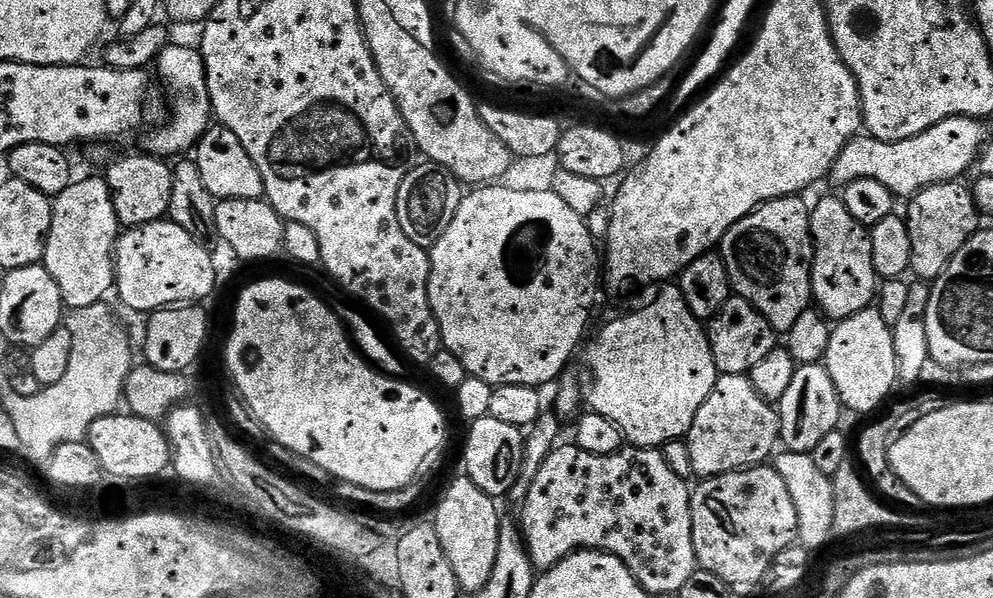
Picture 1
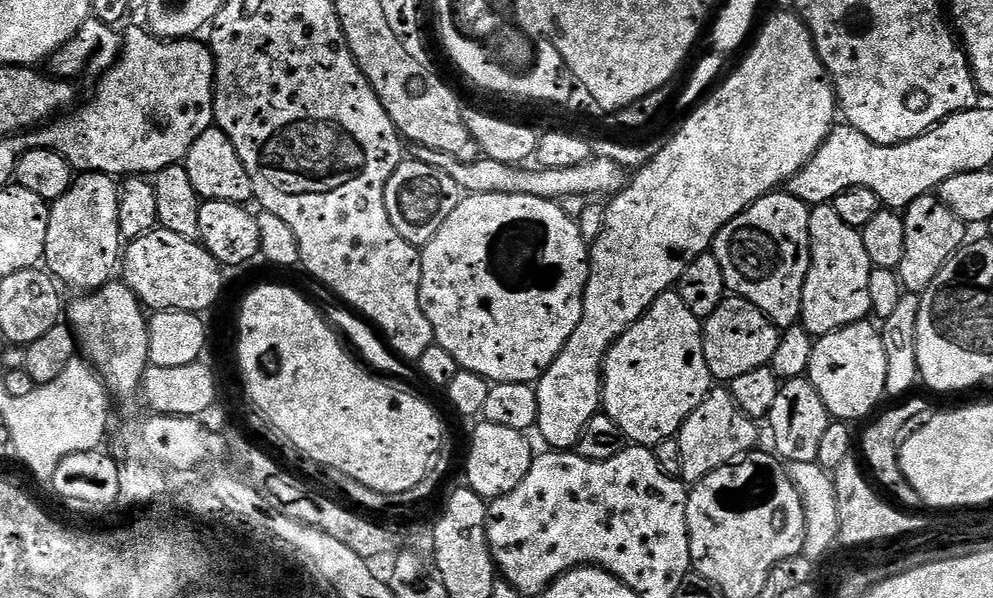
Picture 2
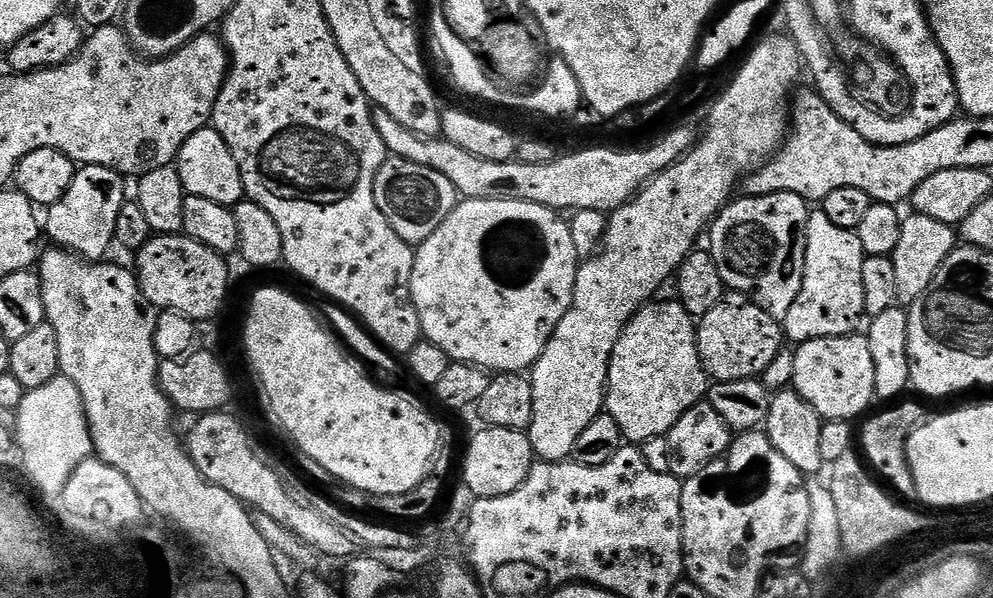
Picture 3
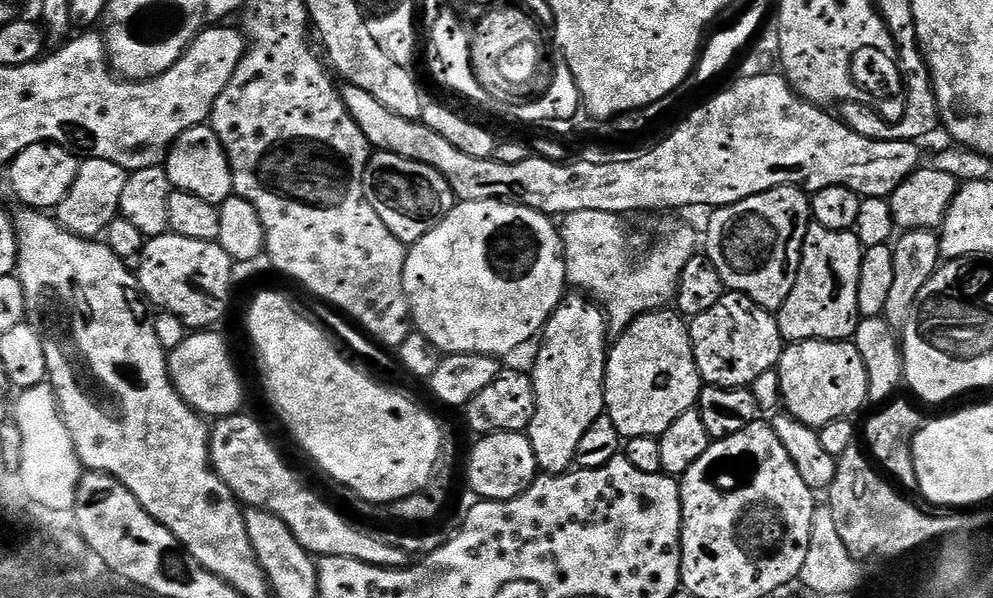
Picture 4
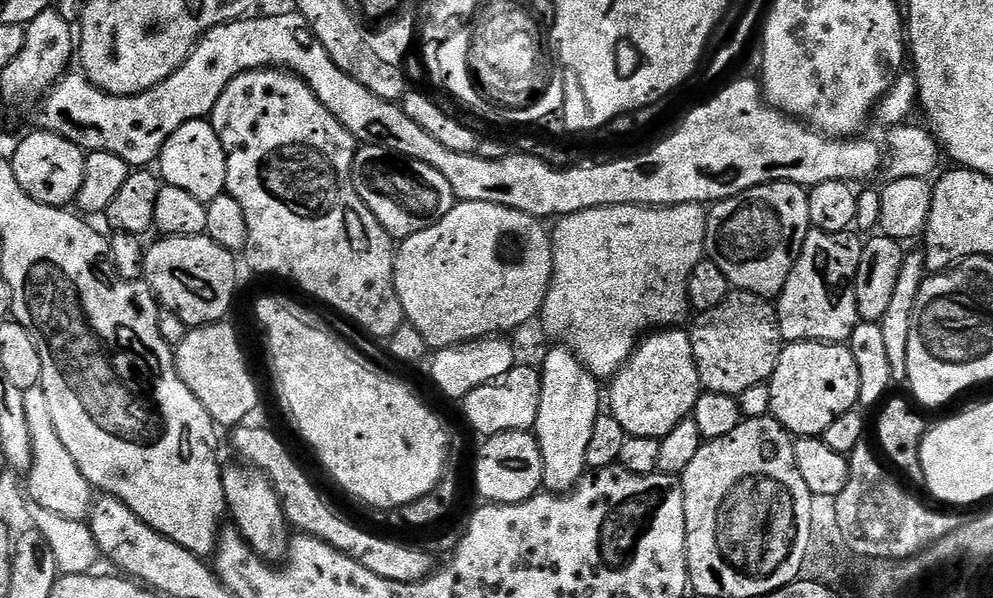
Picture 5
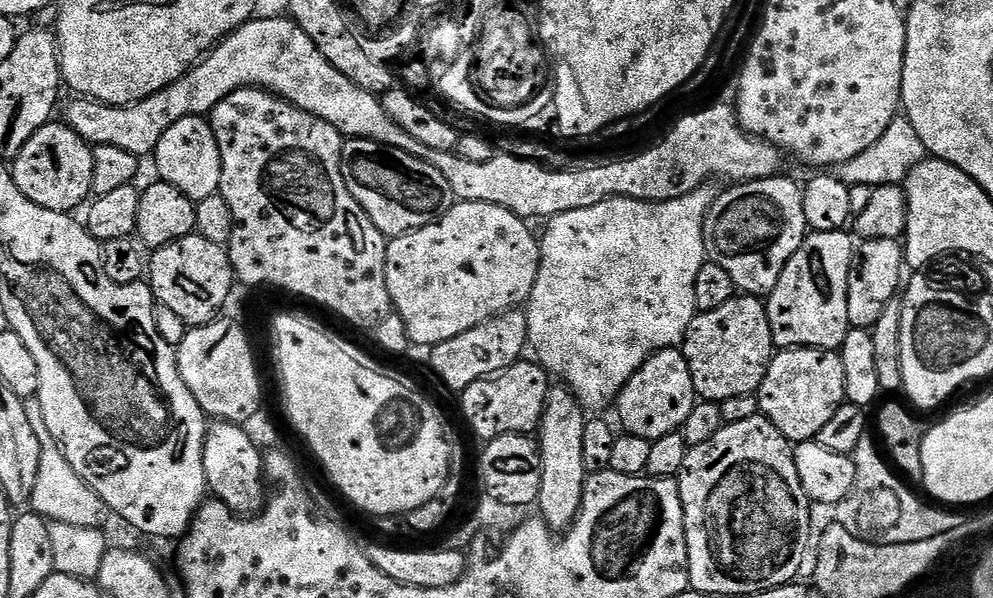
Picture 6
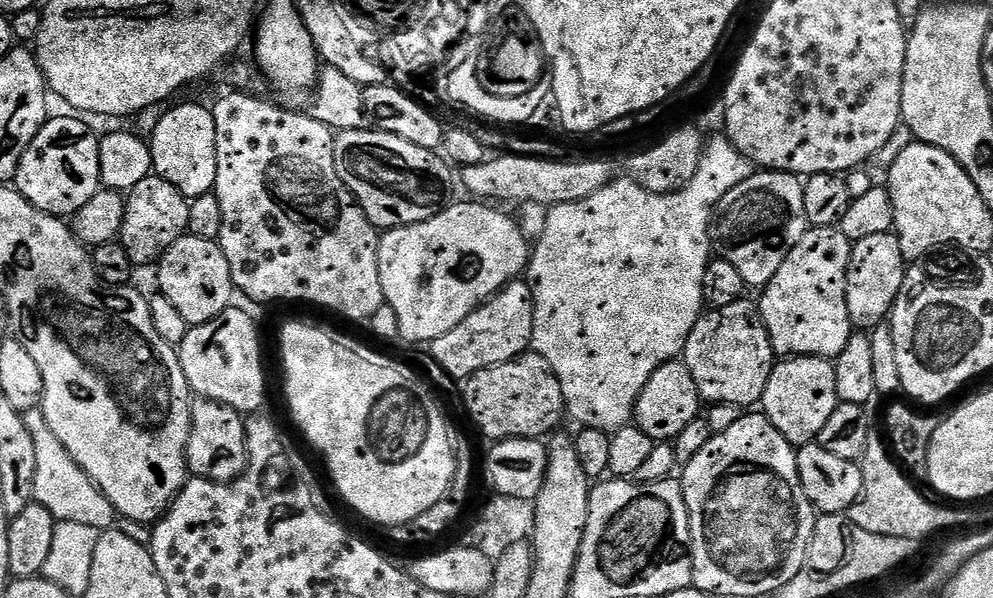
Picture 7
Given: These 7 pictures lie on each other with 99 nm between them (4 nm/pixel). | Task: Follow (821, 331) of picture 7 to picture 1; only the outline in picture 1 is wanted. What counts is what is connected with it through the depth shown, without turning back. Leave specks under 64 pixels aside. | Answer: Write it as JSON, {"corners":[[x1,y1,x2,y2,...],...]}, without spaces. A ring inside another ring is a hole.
{"corners":[[839,195,828,196,810,208,812,217,812,298,815,307,829,321,839,322,873,307,878,296,874,270,872,233,850,210]]}

